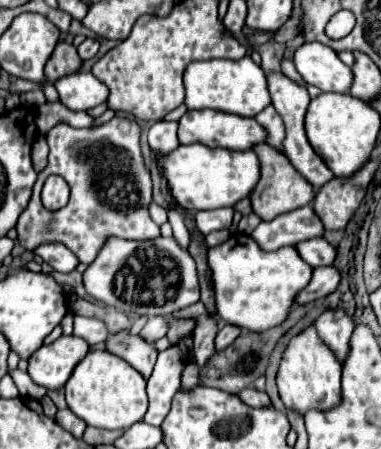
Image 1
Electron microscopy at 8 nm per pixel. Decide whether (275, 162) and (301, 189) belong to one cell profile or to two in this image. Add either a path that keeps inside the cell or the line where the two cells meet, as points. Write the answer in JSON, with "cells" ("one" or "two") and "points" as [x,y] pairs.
{"cells":"one","points":[[289,174]]}

